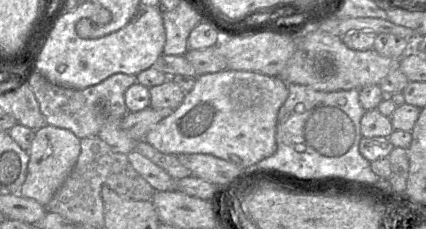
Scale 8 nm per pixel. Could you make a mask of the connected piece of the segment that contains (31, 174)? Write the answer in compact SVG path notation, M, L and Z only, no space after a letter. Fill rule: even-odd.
M45 124L35 131L35 137L28 150L27 176L18 193L46 206L74 168L80 152L80 139L73 132Z

